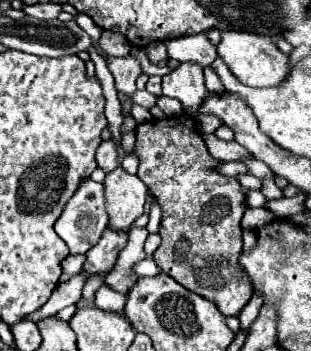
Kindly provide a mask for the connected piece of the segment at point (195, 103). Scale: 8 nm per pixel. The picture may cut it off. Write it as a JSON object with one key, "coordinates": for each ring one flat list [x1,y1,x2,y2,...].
{"coordinates":[[180,64,172,74,162,78,162,96,180,100,184,112,192,116,198,116,198,110,206,100,206,94,208,90,204,86,204,74,198,64]]}

